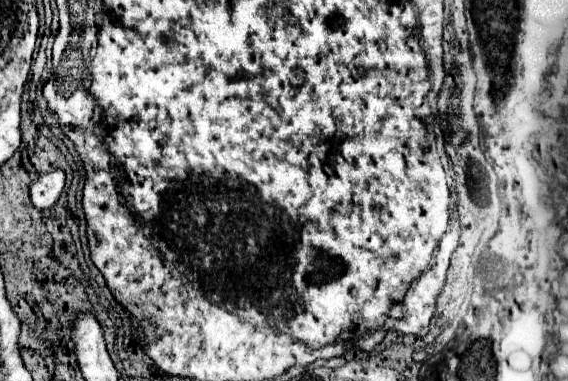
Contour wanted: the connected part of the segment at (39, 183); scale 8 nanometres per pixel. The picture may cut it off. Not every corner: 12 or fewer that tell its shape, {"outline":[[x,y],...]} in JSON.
{"outline":[[60,169],[30,185],[30,201],[40,211],[58,203],[66,175]]}

